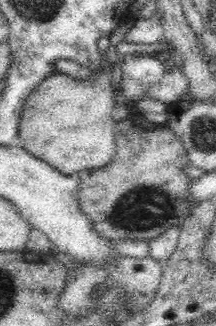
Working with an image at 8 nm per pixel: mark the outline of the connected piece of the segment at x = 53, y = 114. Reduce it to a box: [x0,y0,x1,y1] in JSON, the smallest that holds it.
[18,17,134,176]

